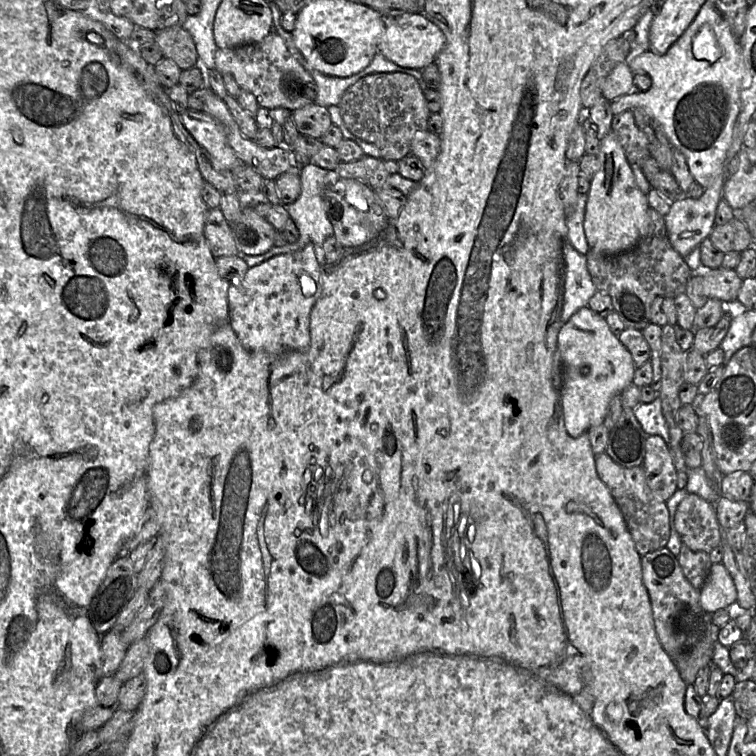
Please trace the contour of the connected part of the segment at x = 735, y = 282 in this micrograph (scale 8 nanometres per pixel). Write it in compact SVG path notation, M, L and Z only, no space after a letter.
M703 268L698 273L701 276L703 293L708 298L717 299L724 304L737 300L743 279L734 269Z

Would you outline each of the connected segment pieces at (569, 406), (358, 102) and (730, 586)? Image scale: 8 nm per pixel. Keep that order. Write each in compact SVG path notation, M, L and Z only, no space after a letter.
M589 307L580 308L560 328L558 354L564 425L570 437L578 438L604 422L611 400L633 382L636 367L605 318Z
M403 72L372 73L348 87L340 103L342 120L356 137L374 144L383 161L399 161L411 154L411 145L418 132L427 129L430 111L417 80Z
M723 563L712 564L708 578L700 588L700 602L708 615L719 609L735 607L737 589Z

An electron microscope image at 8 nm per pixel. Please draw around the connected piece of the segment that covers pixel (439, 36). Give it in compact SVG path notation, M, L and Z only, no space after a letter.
M407 13L397 18L385 19L386 27L378 42L378 52L401 67L422 70L435 61L445 46L444 33L424 13Z

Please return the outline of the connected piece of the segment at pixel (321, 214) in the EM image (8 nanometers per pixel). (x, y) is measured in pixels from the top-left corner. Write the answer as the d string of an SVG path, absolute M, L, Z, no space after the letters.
M311 163L302 166L299 175L301 181L300 195L293 203L285 206L289 218L293 220L297 227L299 233L298 240L295 243L287 243L284 246L273 246L270 250L261 255L242 254L241 256L249 268L254 267L274 256L301 250L309 243L312 243L315 246L321 246L328 237L334 234L333 226L329 221L324 208L323 191L327 185L334 184L337 180L339 180L340 176L335 170L326 170Z

